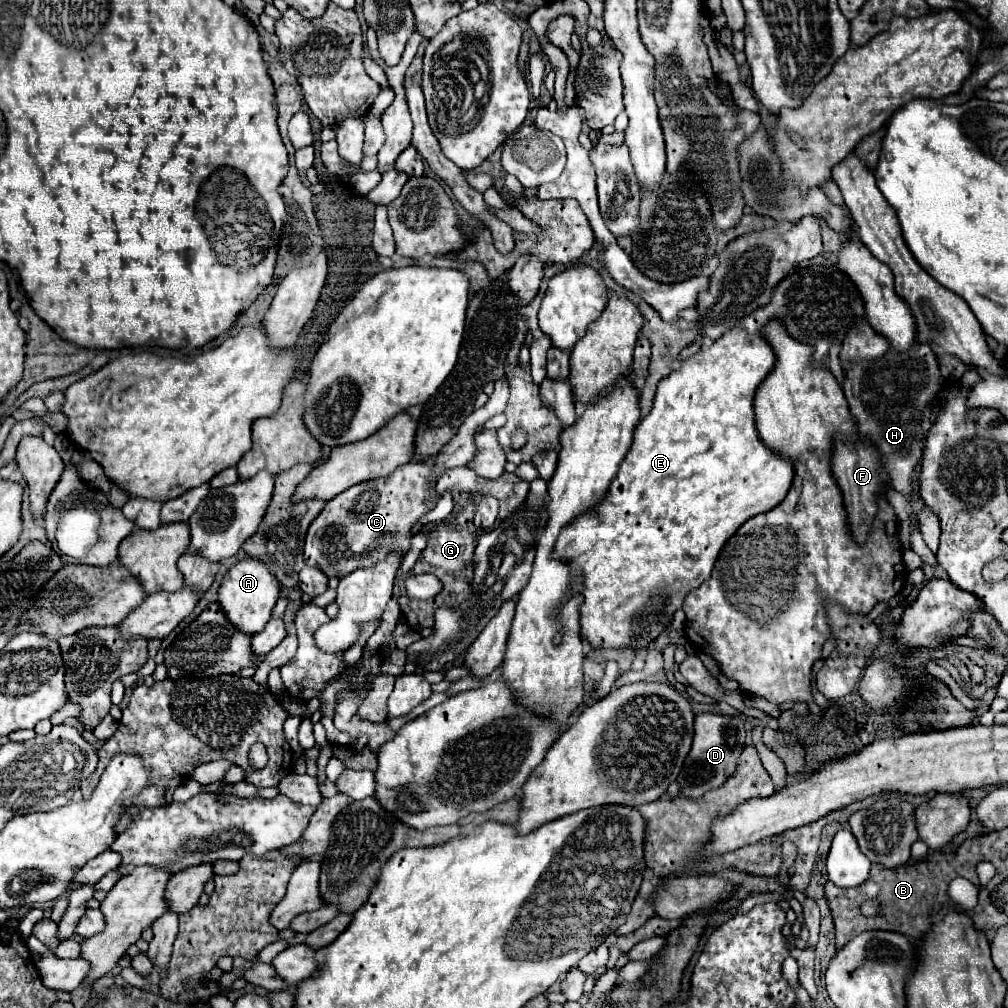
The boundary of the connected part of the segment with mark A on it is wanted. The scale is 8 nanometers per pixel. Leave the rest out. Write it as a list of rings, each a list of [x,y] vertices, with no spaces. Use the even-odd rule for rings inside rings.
[[[247,557],[247,559],[241,559],[237,565],[233,565],[227,571],[227,575],[219,587],[217,601],[221,603],[221,607],[225,607],[227,619],[231,619],[241,631],[255,635],[255,633],[263,631],[263,627],[271,619],[271,613],[275,609],[279,593],[281,593],[281,583],[267,569],[267,565],[255,557]]]

